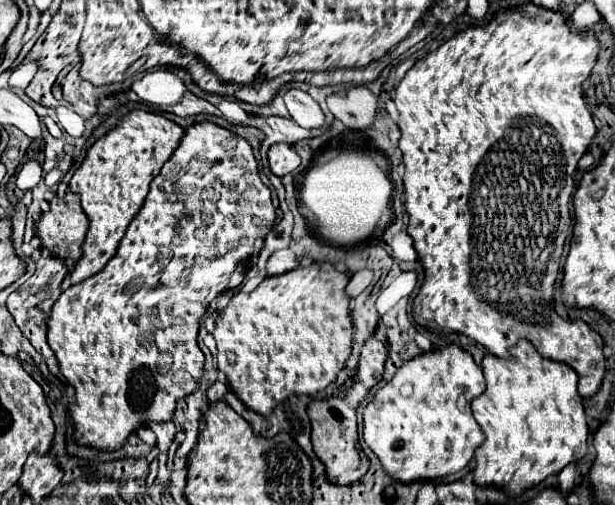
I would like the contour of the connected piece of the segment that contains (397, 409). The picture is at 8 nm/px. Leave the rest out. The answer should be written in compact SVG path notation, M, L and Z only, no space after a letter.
M448 344L438 350L422 352L410 360L406 360L394 374L394 378L382 386L376 396L364 408L364 440L372 448L372 452L380 458L384 470L400 480L436 480L448 474L462 470L474 456L474 450L484 442L482 428L474 422L470 408L460 410L456 406L458 396L466 394L468 400L484 392L484 376L480 366L476 366L470 352L456 344Z

